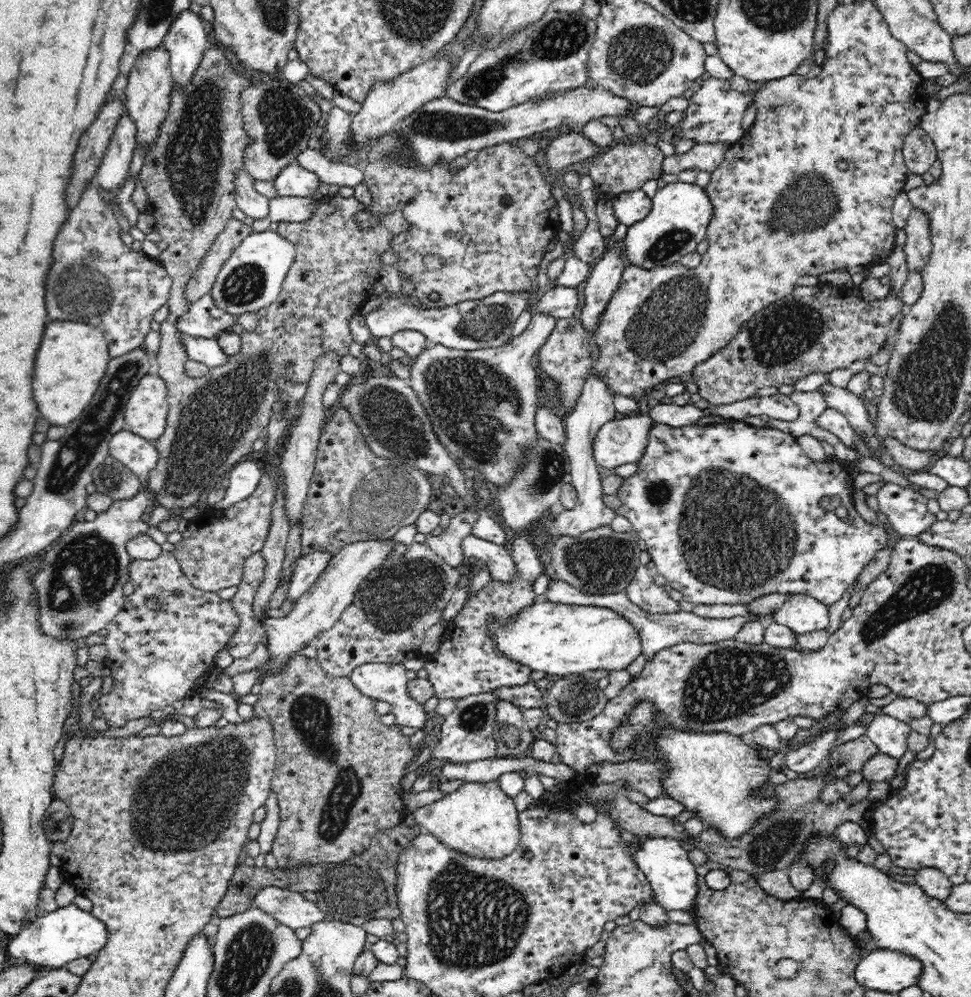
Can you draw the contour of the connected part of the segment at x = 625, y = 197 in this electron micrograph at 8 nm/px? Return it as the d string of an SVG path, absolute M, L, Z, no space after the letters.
M642 189L620 193L610 201L617 221L628 227L646 218L652 208L651 198L648 198Z

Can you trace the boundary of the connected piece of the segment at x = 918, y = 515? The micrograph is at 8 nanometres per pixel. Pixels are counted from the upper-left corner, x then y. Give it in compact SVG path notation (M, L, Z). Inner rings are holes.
M891 482L877 490L879 510L887 516L892 529L906 538L916 538L936 522L926 507L928 499L920 492Z

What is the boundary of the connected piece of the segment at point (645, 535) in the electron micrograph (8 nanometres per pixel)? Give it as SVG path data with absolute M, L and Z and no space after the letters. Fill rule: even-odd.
M727 419L725 424L713 423L709 426L699 426L696 423L680 428L654 422L651 426L644 454L637 462L635 474L625 478L615 496L620 499L620 506L613 509L614 514L625 516L633 526L638 538L646 542L647 551L654 562L654 574L658 579L670 582L672 589L681 592L686 602L695 606L702 604L744 604L750 605L756 598L770 594L804 594L830 607L838 602L848 587L860 577L864 567L875 557L875 554L887 545L887 532L884 525L872 525L858 515L854 507L850 482L854 481L849 472L849 462L812 461L798 445L797 438L772 427L756 428L752 425ZM824 496L840 496L841 506L847 510L845 519L839 518L834 511L824 511L818 501Z

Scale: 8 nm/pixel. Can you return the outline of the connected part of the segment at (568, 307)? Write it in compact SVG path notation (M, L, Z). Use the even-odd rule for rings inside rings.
M556 286L532 305L531 314L549 314L556 319L573 316L580 298L576 288L570 286Z

